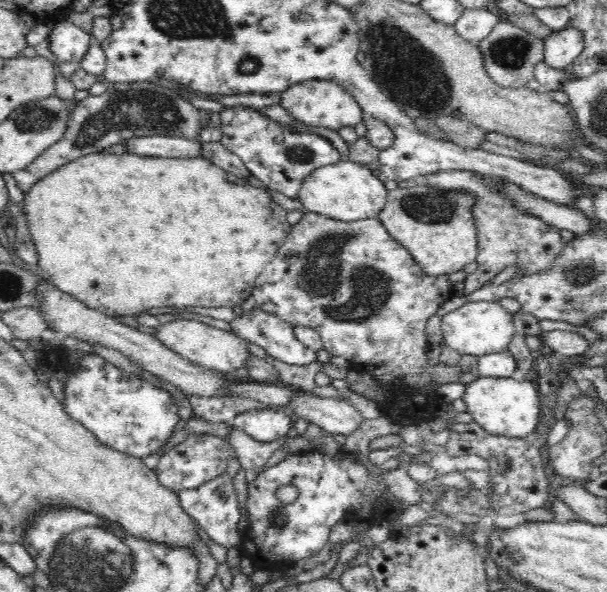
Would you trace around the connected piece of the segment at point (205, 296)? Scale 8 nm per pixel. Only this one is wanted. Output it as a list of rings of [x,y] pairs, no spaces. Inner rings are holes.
[[[106,152],[102,153],[92,153],[87,154],[86,156],[77,158],[76,160],[67,162],[64,166],[57,168],[53,173],[47,174],[44,178],[41,178],[40,181],[34,183],[30,190],[24,194],[24,212],[23,214],[27,220],[27,227],[29,233],[31,234],[31,240],[35,244],[37,253],[38,253],[38,264],[44,272],[48,273],[49,280],[56,285],[62,292],[74,295],[80,302],[86,304],[90,308],[102,311],[102,314],[107,314],[111,317],[116,316],[140,316],[150,310],[150,308],[158,308],[161,306],[176,306],[177,308],[184,307],[195,307],[195,306],[205,306],[206,308],[214,308],[219,306],[228,306],[232,308],[235,304],[241,305],[245,298],[248,298],[252,294],[254,283],[256,277],[265,269],[265,265],[268,264],[278,252],[278,249],[284,244],[288,233],[290,232],[291,225],[286,221],[287,211],[276,204],[272,199],[269,191],[263,186],[256,188],[250,185],[248,179],[244,177],[234,176],[234,174],[229,173],[226,169],[216,166],[212,161],[206,160],[202,155],[195,157],[154,157],[152,158],[142,158],[142,156],[136,156],[134,153],[126,152],[124,154],[110,154]]]

